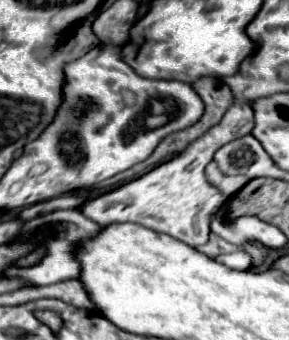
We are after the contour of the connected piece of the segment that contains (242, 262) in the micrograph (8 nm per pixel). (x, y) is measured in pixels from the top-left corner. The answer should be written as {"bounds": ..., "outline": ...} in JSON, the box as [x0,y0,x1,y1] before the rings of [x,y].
{"bounds":[214,252,252,270],"outline":[[[234,252],[234,254],[220,254],[214,258],[216,262],[232,268],[232,270],[248,270],[252,266],[252,258],[246,252]]]}

